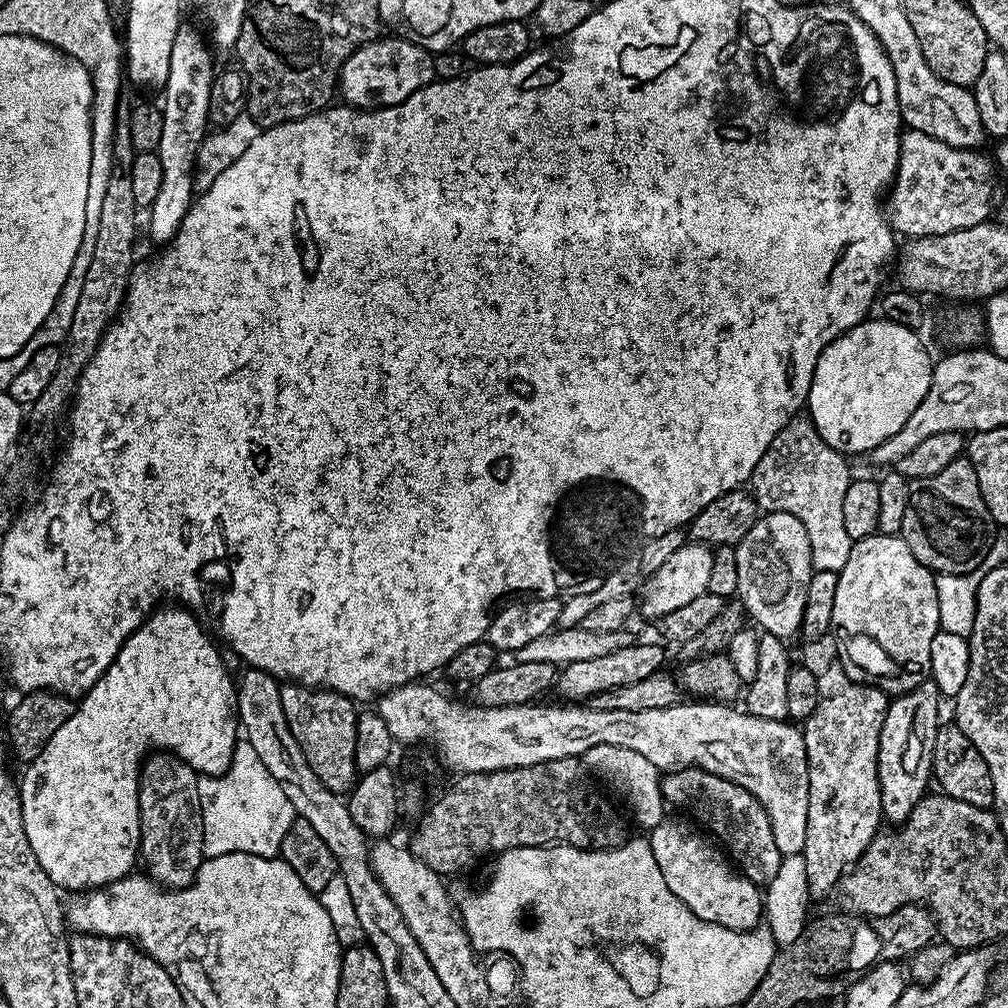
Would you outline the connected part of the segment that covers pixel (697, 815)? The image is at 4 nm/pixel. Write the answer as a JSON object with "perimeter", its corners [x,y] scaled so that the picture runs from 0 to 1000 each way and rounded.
{"perimeter":[[[675,760],[664,765],[658,771],[657,781],[660,795],[666,801],[668,798],[671,802],[680,802],[695,822],[705,826],[739,871],[751,879],[767,875],[776,852],[772,835],[768,835],[762,805],[739,782],[689,760]]]}

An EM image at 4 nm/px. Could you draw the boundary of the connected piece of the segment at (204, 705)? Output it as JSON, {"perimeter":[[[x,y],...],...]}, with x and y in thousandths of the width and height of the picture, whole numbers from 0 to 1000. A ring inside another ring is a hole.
{"perimeter":[[[159,601],[152,606],[151,610],[140,619],[137,626],[127,631],[126,637],[124,637],[117,645],[115,655],[105,665],[105,669],[101,669],[101,673],[97,673],[97,677],[91,684],[84,687],[78,697],[75,698],[75,707],[69,712],[65,712],[65,716],[62,716],[62,720],[58,720],[58,724],[54,724],[54,732],[50,732],[50,736],[46,736],[46,740],[42,744],[42,748],[38,748],[38,752],[35,756],[29,757],[28,762],[24,766],[24,775],[19,775],[18,781],[20,783],[20,799],[22,800],[22,812],[24,813],[24,818],[26,819],[26,831],[30,831],[30,843],[34,843],[34,851],[38,851],[38,855],[42,855],[42,863],[46,863],[46,867],[52,872],[57,881],[61,883],[66,883],[66,881],[79,881],[75,883],[99,883],[104,879],[111,877],[114,873],[119,873],[123,869],[128,868],[132,864],[131,861],[134,857],[137,857],[137,850],[139,847],[139,760],[141,755],[148,748],[156,746],[169,746],[172,750],[181,752],[184,754],[190,763],[194,765],[198,770],[219,770],[223,764],[230,759],[230,753],[232,752],[232,746],[236,737],[236,711],[234,708],[234,679],[232,678],[232,671],[226,668],[226,663],[222,660],[222,655],[218,652],[218,647],[214,644],[214,639],[208,632],[202,628],[202,623],[189,611],[188,604],[183,601]]]}

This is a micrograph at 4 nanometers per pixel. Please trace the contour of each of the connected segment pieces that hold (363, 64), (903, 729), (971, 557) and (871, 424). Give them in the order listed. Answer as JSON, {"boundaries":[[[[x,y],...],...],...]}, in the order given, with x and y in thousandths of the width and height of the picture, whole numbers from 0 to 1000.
{"boundaries":[[[[400,38],[381,39],[371,39],[351,50],[337,66],[335,91],[338,96],[341,94],[342,104],[362,109],[386,107],[433,79],[430,53],[424,48]]],[[[919,674],[907,685],[897,687],[882,697],[879,712],[875,716],[875,728],[871,740],[871,768],[875,810],[882,818],[892,819],[903,812],[907,800],[922,785],[921,774],[926,773],[925,753],[929,724],[935,717],[933,711],[935,691],[931,681]]],[[[959,454],[942,458],[923,474],[903,479],[903,498],[899,498],[899,514],[895,514],[892,531],[897,533],[903,550],[926,569],[972,567],[978,550],[984,544],[986,521],[978,498],[970,486],[970,470]]],[[[862,315],[856,317],[851,323],[834,329],[828,337],[819,343],[819,347],[815,347],[815,351],[812,355],[812,363],[808,367],[800,409],[807,423],[812,427],[815,438],[819,438],[819,442],[838,450],[844,450],[844,448],[860,450],[867,442],[879,438],[879,435],[891,431],[891,427],[895,427],[895,423],[899,423],[899,415],[903,415],[903,411],[907,411],[907,407],[911,407],[911,399],[915,399],[915,395],[919,395],[919,387],[923,387],[923,379],[925,378],[927,357],[926,354],[921,354],[921,349],[917,346],[916,339],[913,338],[913,332],[914,330],[910,326],[891,323],[891,319],[883,319],[876,315]]]]}

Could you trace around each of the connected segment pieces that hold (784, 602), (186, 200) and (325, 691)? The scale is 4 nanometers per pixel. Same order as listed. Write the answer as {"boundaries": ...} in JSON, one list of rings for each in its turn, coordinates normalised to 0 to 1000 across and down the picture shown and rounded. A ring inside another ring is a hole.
{"boundaries":[[[[759,508],[748,522],[744,522],[744,530],[740,530],[729,545],[732,558],[730,591],[741,610],[750,614],[749,622],[775,633],[790,631],[797,621],[801,582],[808,566],[800,522],[796,522],[788,510]]],[[[181,24],[173,37],[173,45],[171,45],[171,53],[169,57],[169,72],[167,73],[167,81],[162,87],[161,96],[163,103],[160,104],[162,113],[161,119],[161,136],[156,147],[156,155],[161,164],[161,184],[157,188],[157,193],[151,205],[147,208],[149,216],[147,218],[147,230],[150,236],[157,244],[162,244],[171,238],[173,232],[176,231],[177,224],[180,223],[181,216],[185,214],[188,204],[192,197],[192,167],[195,159],[195,153],[199,141],[202,140],[207,128],[207,103],[208,89],[213,79],[214,65],[210,62],[210,56],[201,37],[196,38],[193,30]]],[[[293,677],[279,678],[278,688],[280,708],[284,708],[284,716],[288,716],[288,728],[292,728],[296,740],[300,740],[300,748],[304,748],[308,764],[312,764],[312,768],[319,772],[319,780],[323,780],[329,786],[334,788],[348,786],[355,777],[353,760],[355,702],[349,691],[329,687],[325,683],[307,683],[305,679]]]]}

